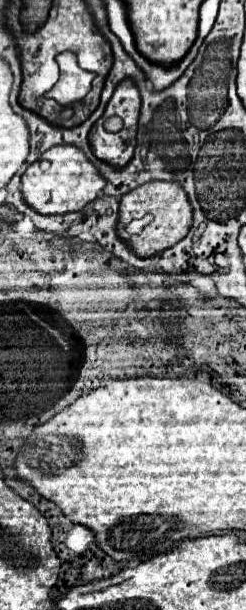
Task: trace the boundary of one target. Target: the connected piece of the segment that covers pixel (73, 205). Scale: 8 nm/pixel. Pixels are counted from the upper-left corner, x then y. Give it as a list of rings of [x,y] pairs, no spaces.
[[[53,146],[21,174],[21,194],[25,204],[43,216],[77,212],[93,202],[103,186],[103,176],[77,146]]]

